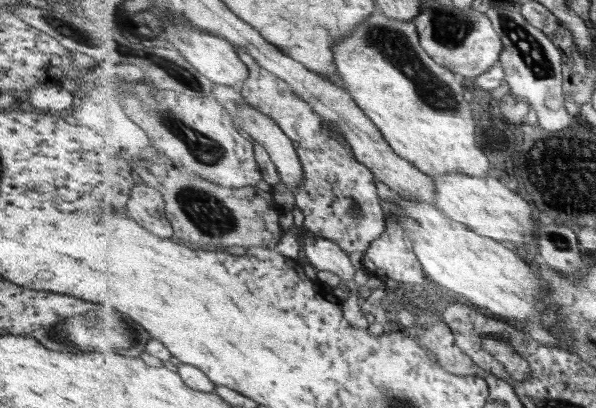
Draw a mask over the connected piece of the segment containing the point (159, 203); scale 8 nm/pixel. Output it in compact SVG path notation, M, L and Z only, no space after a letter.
M141 180L133 188L127 206L128 214L146 230L162 238L175 239L175 230L165 211L162 193Z

